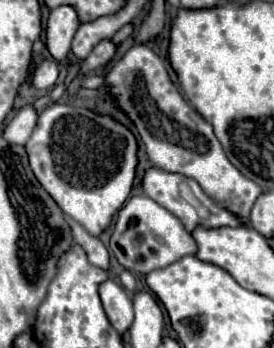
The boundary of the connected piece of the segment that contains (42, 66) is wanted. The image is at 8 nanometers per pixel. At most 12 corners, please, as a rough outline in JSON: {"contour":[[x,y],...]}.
{"contour":[[45,59],[35,67],[31,85],[51,89],[59,75],[57,63]]}

